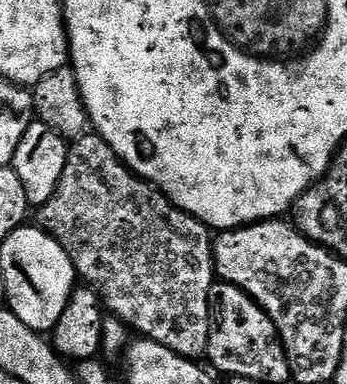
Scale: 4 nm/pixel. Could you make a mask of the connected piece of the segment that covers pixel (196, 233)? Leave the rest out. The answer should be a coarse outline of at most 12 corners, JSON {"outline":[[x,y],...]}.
{"outline":[[97,135],[38,228],[140,338],[206,354],[212,230]]}

